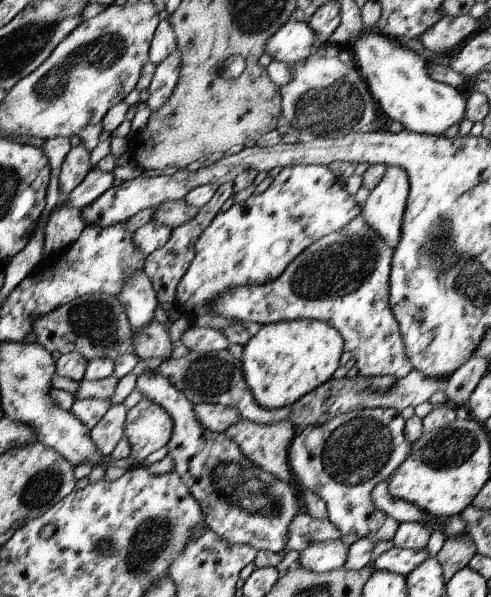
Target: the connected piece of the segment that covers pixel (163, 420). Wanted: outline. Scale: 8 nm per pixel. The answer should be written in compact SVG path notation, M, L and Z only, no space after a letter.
M144 396L128 410L124 430L131 444L130 455L142 462L152 452L167 446L174 434L174 420L167 409Z

